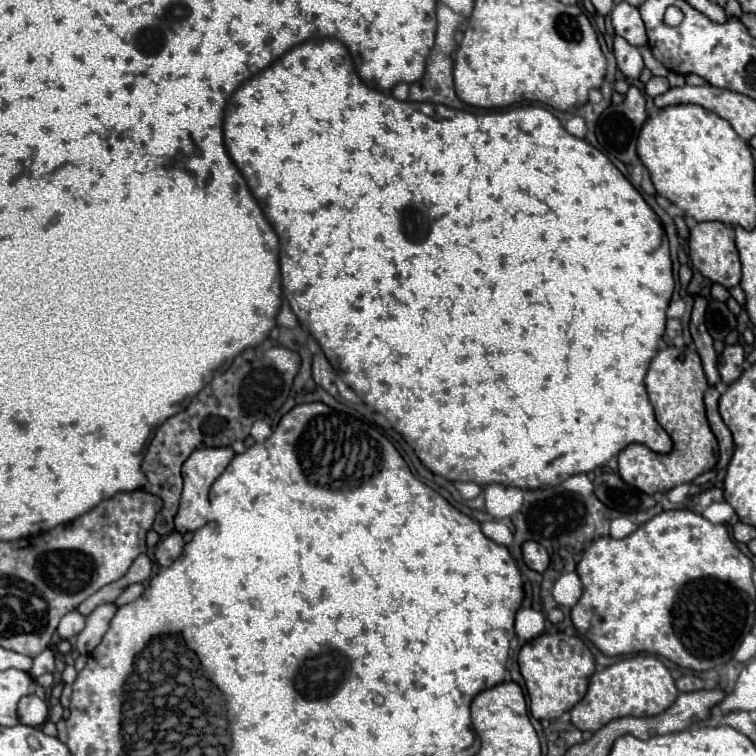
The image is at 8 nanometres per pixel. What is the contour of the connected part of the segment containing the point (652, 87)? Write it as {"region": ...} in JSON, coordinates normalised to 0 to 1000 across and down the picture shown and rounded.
{"region":[[[862,102],[854,110],[854,126],[857,128],[870,128],[870,126],[876,126],[884,118],[886,118],[886,112],[884,112],[884,104],[881,102]]]}

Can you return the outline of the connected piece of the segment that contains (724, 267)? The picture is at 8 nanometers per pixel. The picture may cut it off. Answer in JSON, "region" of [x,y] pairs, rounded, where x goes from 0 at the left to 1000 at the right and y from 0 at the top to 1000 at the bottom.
{"region":[[[950,292],[923,295],[921,300],[913,303],[910,324],[913,324],[915,351],[931,366],[937,366],[942,374],[952,374],[960,382],[979,374],[979,343],[976,343],[976,332],[974,332],[974,324],[971,324],[971,303],[968,300],[950,295]]]}

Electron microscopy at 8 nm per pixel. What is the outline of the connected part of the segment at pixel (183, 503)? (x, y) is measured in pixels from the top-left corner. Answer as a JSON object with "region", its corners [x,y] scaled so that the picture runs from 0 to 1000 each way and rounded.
{"region":[[[288,591],[288,594],[265,594],[257,597],[246,612],[241,615],[241,631],[243,631],[243,647],[238,656],[238,671],[230,687],[230,697],[238,708],[249,702],[259,702],[270,697],[278,689],[278,665],[275,665],[275,649],[280,639],[291,631],[291,626],[302,618],[304,607],[310,604],[310,597],[304,591]]]}

